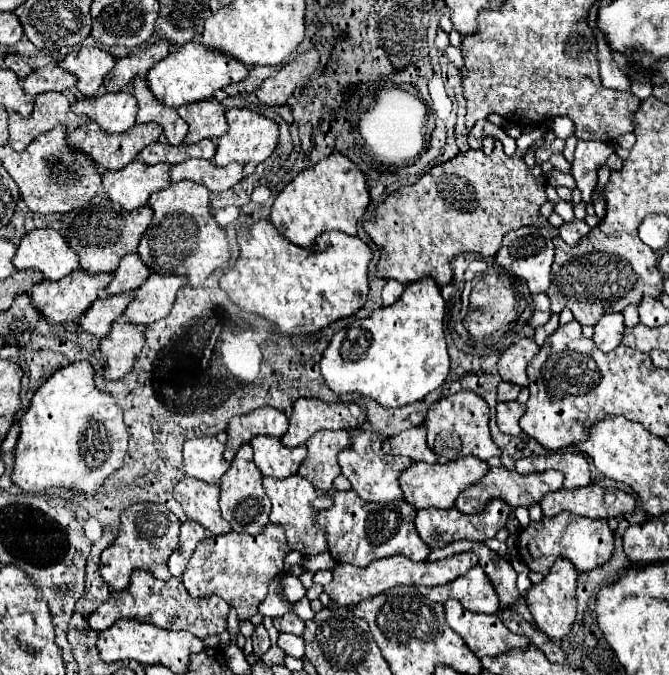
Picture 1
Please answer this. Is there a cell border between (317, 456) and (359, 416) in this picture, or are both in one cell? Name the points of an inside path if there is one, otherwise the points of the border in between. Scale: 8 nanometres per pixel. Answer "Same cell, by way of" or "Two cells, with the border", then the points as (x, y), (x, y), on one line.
Two cells, with the border (306, 444), (306, 441), (308, 441), (308, 439), (313, 438), (313, 436), (317, 434), (318, 431), (348, 430)

